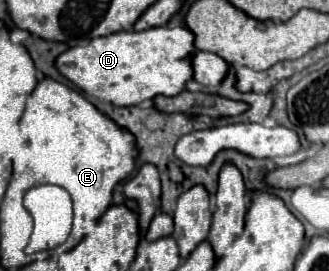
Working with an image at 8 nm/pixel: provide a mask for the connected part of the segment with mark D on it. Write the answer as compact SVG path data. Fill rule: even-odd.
M153 27L145 31L121 31L93 39L89 45L61 53L55 67L75 87L117 107L139 105L155 95L179 95L193 79L195 35L187 27Z

